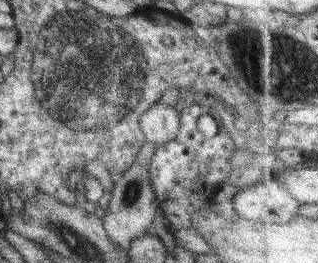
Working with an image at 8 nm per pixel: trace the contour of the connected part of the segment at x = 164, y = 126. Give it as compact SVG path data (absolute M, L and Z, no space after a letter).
M157 101L139 119L145 141L155 145L163 144L175 138L180 128L180 114L175 106Z

